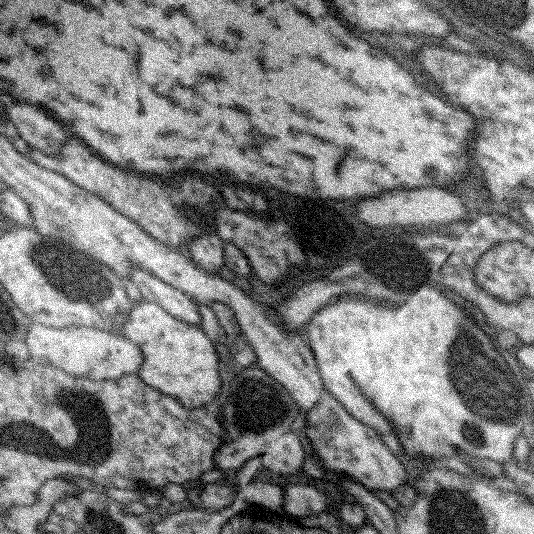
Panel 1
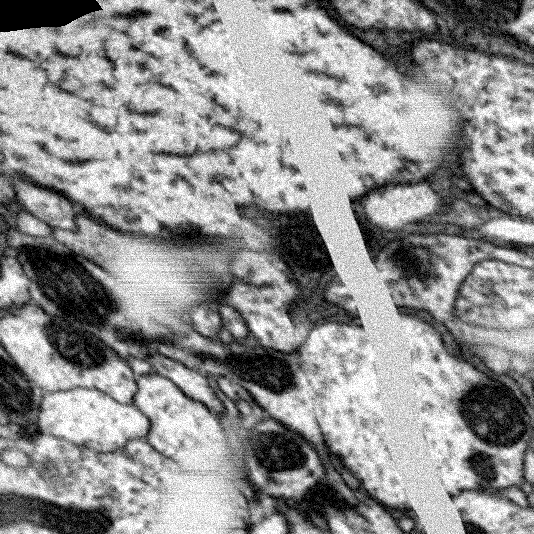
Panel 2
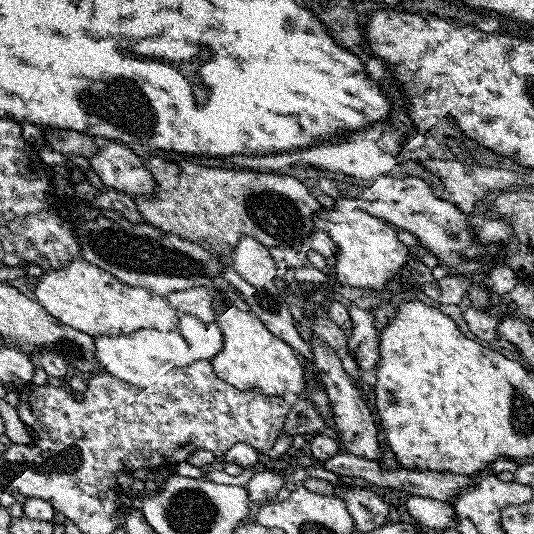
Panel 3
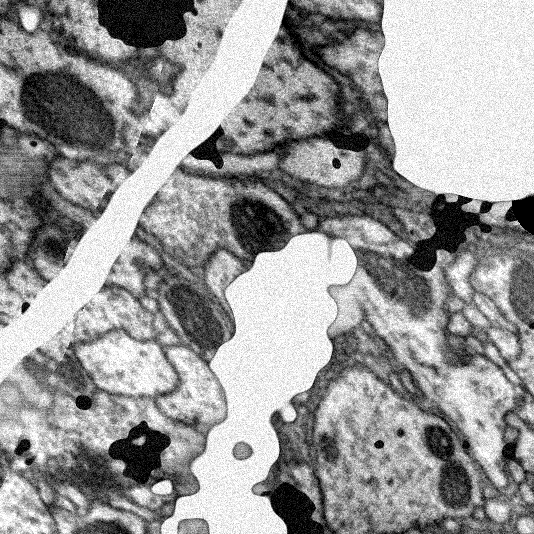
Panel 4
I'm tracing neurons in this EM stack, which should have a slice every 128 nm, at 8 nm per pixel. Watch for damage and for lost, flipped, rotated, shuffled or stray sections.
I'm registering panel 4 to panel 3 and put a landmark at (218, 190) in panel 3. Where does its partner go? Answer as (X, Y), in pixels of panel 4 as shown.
(192, 194)

